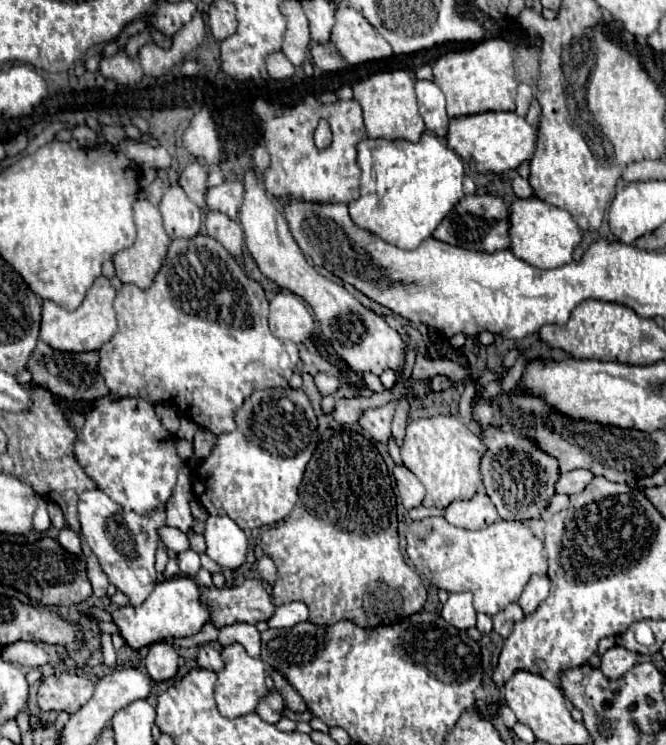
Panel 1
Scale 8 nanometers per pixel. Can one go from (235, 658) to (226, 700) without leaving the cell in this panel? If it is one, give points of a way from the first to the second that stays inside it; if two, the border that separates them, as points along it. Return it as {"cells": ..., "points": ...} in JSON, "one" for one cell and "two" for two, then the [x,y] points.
{"cells":"one","points":[[222,691],[218,697]]}

